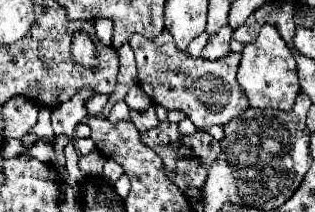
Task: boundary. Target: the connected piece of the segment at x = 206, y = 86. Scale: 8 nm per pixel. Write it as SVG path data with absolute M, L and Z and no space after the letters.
M166 29L158 35L158 39L134 34L130 39L130 47L136 55L140 87L150 95L154 103L166 109L186 111L188 119L200 131L206 131L214 125L224 127L250 107L246 95L240 91L240 85L236 81L240 53L228 53L218 61L194 59L186 51L178 51L178 47L174 47L174 39Z

